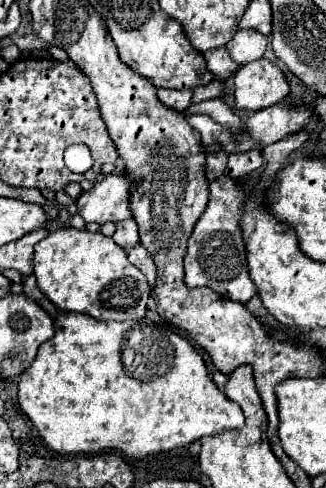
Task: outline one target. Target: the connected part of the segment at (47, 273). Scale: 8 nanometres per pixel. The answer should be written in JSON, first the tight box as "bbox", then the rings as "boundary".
{"bbox":[34,227,150,321],"boundary":[[[62,227],[52,231],[34,249],[34,275],[40,291],[60,309],[86,313],[100,321],[138,321],[146,317],[150,285],[132,265],[122,247],[102,233]]]}

